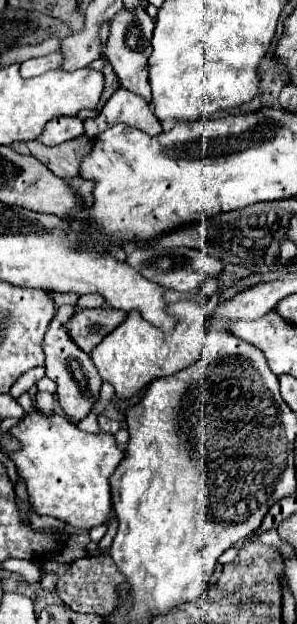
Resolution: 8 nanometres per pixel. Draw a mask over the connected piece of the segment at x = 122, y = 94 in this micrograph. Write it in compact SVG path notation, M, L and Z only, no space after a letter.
M118 88L114 96L106 102L106 106L102 108L100 116L92 120L84 120L84 128L88 136L96 138L100 132L104 132L106 128L118 122L136 126L150 136L158 136L162 132L160 120L152 112L152 104L146 102L136 92L130 92L128 88Z

